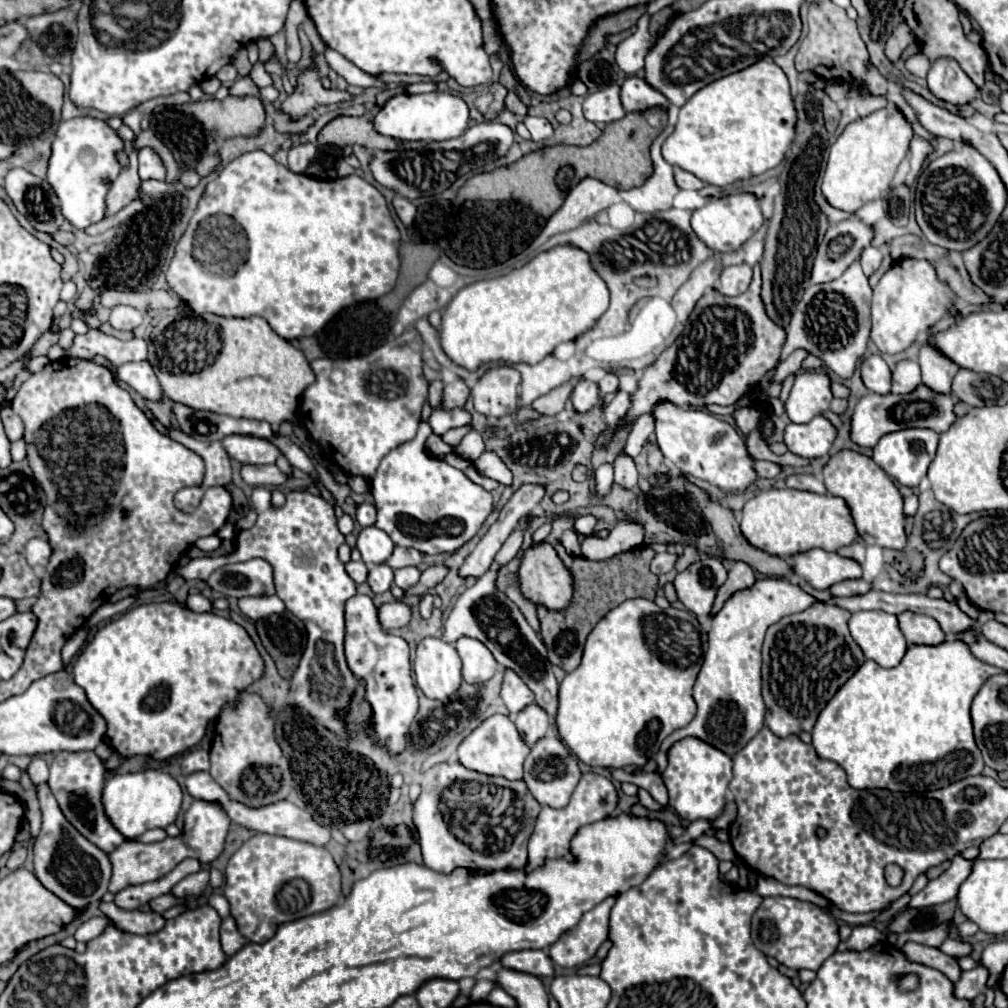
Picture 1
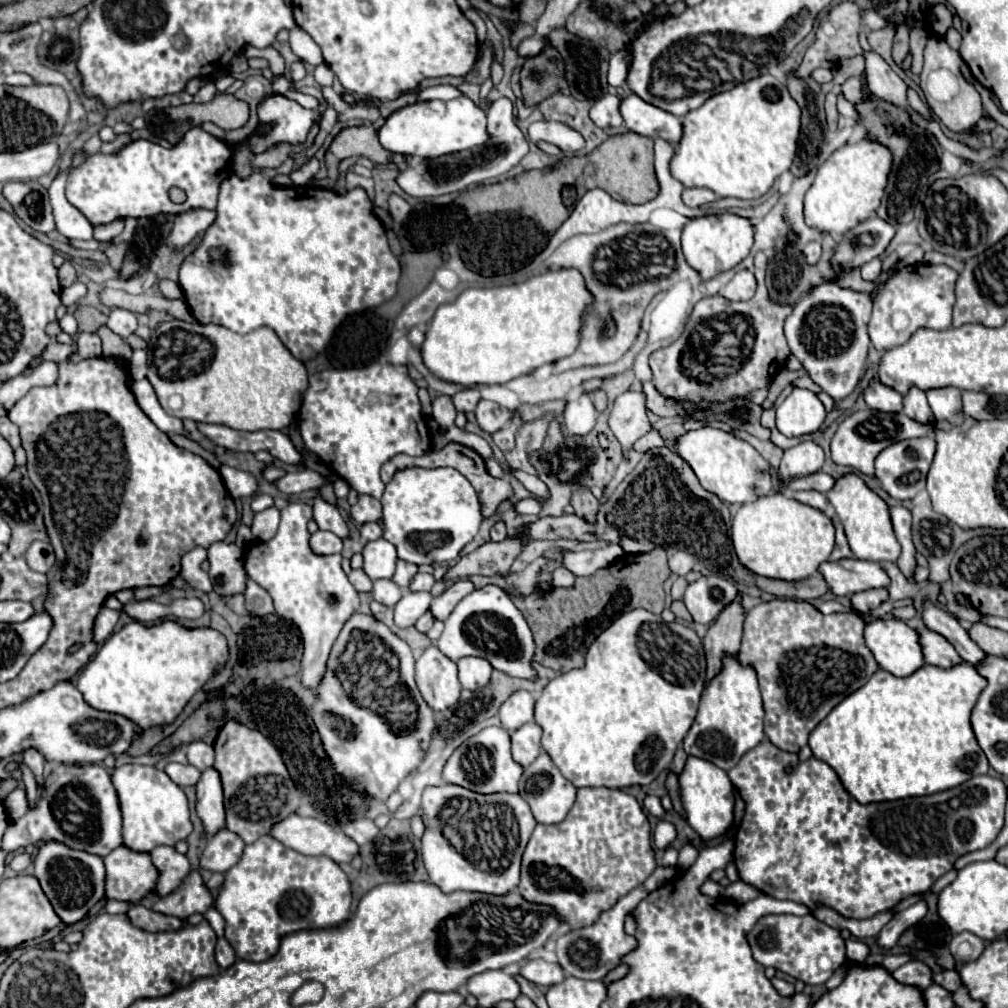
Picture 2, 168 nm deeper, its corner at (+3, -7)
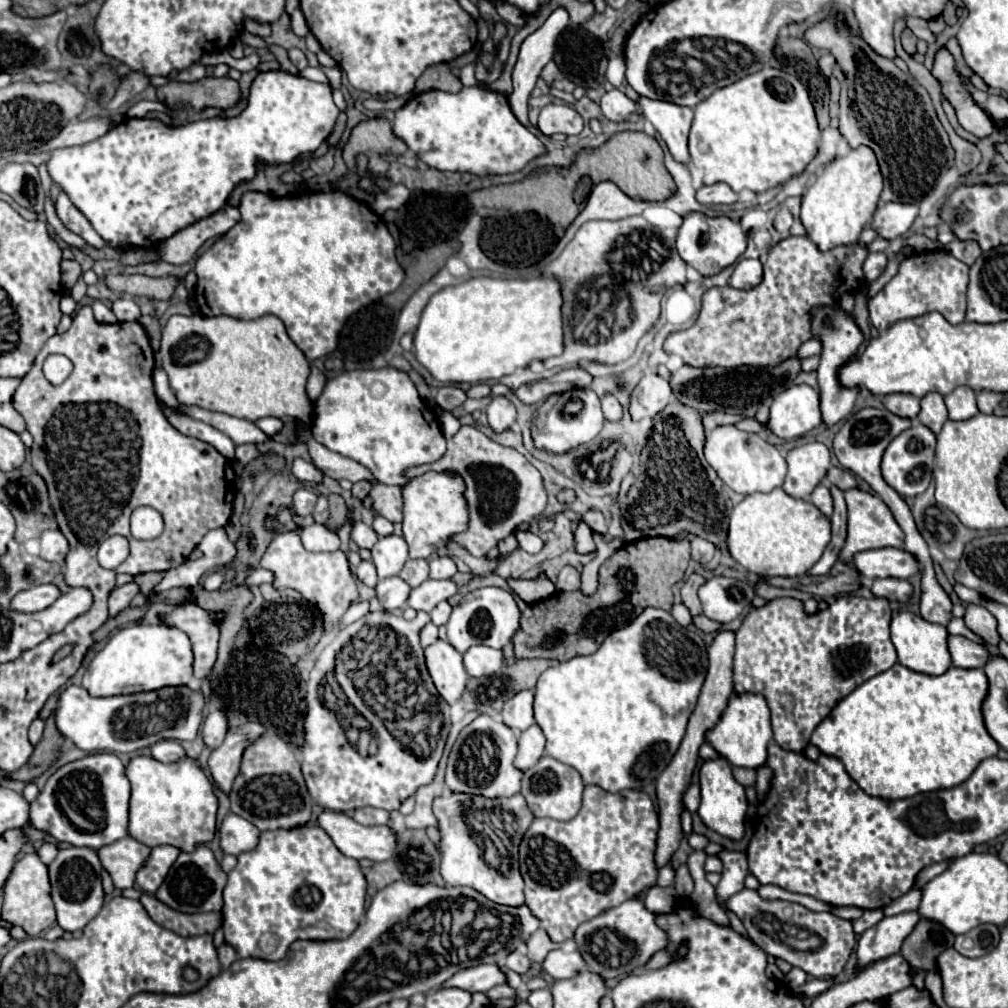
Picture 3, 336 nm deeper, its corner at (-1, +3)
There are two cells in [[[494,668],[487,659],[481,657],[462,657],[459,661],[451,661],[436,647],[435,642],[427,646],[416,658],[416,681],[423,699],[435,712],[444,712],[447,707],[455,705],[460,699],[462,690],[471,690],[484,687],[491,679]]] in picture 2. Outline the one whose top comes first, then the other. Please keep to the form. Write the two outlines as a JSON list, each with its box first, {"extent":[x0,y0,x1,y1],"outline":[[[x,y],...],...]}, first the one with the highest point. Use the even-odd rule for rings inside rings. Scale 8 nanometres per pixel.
[{"extent":[416,642,460,712],"outline":[[[435,642],[417,655],[416,681],[423,699],[435,712],[444,712],[460,699],[458,665],[443,655]]]},{"extent":[456,657,494,690],"outline":[[[462,657],[456,661],[458,665],[458,679],[462,685],[462,690],[471,690],[484,687],[491,679],[494,668],[487,659],[481,657]]]}]

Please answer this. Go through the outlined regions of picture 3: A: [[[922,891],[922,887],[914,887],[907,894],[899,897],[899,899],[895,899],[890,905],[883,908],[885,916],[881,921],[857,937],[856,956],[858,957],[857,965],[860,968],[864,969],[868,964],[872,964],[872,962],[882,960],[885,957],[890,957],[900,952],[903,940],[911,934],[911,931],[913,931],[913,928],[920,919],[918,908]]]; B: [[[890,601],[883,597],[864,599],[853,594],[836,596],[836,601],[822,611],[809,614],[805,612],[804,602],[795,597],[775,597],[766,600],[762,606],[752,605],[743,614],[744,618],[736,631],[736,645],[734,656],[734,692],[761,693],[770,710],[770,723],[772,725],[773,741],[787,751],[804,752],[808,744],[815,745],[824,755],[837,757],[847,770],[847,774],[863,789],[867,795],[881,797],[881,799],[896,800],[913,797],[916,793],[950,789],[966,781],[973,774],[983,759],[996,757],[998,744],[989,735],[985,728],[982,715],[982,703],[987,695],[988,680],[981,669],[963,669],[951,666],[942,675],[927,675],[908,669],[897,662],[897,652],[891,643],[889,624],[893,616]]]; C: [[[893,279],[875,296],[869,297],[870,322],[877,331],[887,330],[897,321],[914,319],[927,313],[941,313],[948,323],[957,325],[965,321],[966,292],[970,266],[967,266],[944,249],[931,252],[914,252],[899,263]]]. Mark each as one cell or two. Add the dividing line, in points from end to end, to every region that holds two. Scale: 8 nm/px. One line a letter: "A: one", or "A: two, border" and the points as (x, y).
A: two, border (917, 910), (907, 910), (885, 916)
B: two, border (896, 662), (885, 670), (871, 676), (840, 699), (810, 734), (810, 743)
C: one

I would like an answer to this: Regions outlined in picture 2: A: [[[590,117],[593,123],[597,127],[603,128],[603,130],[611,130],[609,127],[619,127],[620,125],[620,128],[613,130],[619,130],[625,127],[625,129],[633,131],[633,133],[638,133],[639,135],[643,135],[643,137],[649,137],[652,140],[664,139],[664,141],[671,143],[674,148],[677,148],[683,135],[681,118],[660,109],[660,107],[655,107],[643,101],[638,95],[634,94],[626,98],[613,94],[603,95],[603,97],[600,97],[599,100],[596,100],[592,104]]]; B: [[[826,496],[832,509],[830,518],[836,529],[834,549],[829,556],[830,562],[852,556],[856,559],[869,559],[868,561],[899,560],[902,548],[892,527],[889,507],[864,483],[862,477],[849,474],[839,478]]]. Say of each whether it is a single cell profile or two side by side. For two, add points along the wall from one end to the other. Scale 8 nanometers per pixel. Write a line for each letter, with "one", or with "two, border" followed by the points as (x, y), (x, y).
A: two, border (622, 97), (619, 111), (624, 126)
B: two, border (832, 513), (838, 516), (846, 541), (853, 555)

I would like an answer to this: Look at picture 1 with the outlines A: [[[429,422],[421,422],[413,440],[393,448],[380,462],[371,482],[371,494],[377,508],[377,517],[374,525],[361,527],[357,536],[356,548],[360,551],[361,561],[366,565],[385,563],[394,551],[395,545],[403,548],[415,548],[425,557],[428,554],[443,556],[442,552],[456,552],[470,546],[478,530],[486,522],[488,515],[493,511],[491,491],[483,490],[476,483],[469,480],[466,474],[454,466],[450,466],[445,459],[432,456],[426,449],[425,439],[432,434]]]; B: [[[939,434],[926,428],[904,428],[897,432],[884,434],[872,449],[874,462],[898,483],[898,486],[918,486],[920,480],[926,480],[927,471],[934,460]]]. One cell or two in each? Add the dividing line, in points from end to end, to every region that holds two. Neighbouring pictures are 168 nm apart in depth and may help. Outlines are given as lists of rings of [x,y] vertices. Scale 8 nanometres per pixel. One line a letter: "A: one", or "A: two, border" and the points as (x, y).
A: two, border (373, 525), (379, 527), (394, 545)
B: one

